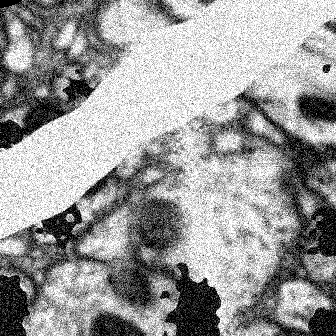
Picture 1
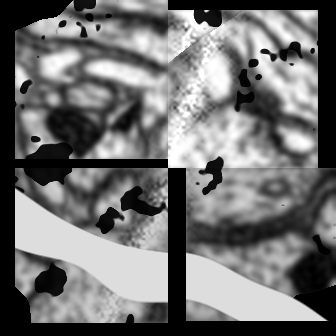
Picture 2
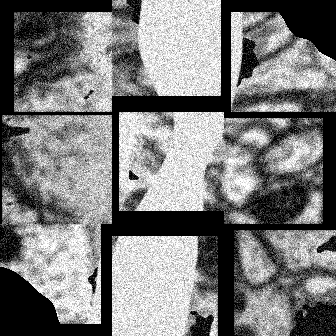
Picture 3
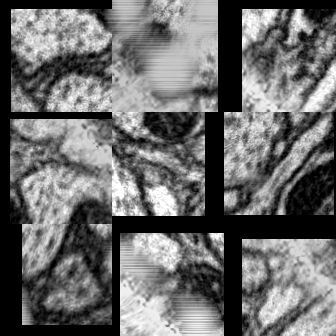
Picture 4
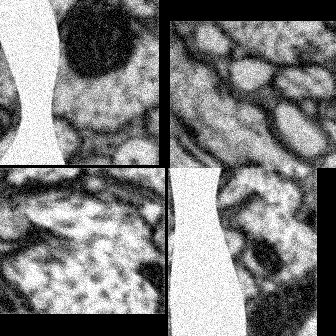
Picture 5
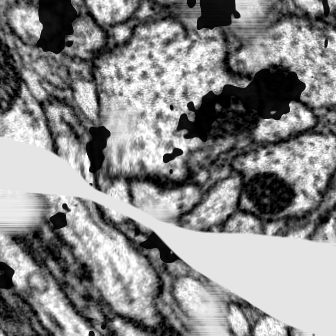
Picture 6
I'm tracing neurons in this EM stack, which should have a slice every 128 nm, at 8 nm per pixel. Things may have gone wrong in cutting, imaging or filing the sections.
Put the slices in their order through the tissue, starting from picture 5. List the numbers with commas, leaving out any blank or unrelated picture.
5, 3, 4, 1, 2, 6

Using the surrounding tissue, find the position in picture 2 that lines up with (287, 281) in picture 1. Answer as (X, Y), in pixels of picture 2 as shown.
(331, 190)

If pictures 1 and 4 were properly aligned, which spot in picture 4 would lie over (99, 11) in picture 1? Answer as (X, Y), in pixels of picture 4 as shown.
(302, 306)

